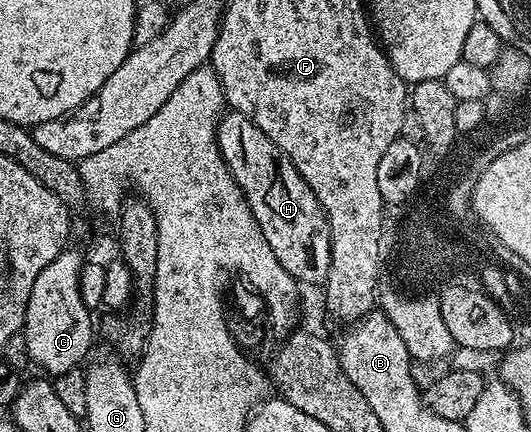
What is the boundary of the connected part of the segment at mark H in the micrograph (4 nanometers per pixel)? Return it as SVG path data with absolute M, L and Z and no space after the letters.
M226 110L217 120L217 148L239 185L276 263L298 284L324 284L331 269L329 218L295 165L249 116Z

